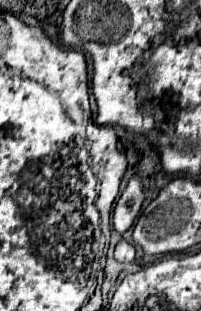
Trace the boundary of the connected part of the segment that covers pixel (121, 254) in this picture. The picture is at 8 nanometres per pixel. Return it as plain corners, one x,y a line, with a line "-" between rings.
120,241
120,243
116,245
114,257
116,257
116,261
120,261
120,263
132,263
132,261
134,261
134,247
132,247
130,243
126,243
126,241

